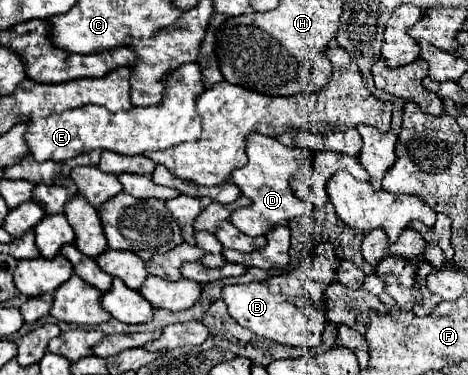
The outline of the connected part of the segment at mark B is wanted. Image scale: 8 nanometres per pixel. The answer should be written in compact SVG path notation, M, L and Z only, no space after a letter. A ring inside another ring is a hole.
M330 242L318 244L312 252L311 263L302 261L292 271L272 276L264 282L252 282L252 284L238 284L238 286L224 286L222 300L228 306L230 316L250 332L274 340L278 344L286 346L318 346L322 342L322 330L326 324L324 318L324 306L322 306L322 294L324 290L334 282L336 278L336 266L340 260L334 254L334 246ZM302 295L308 303L304 308L296 306L296 296Z

